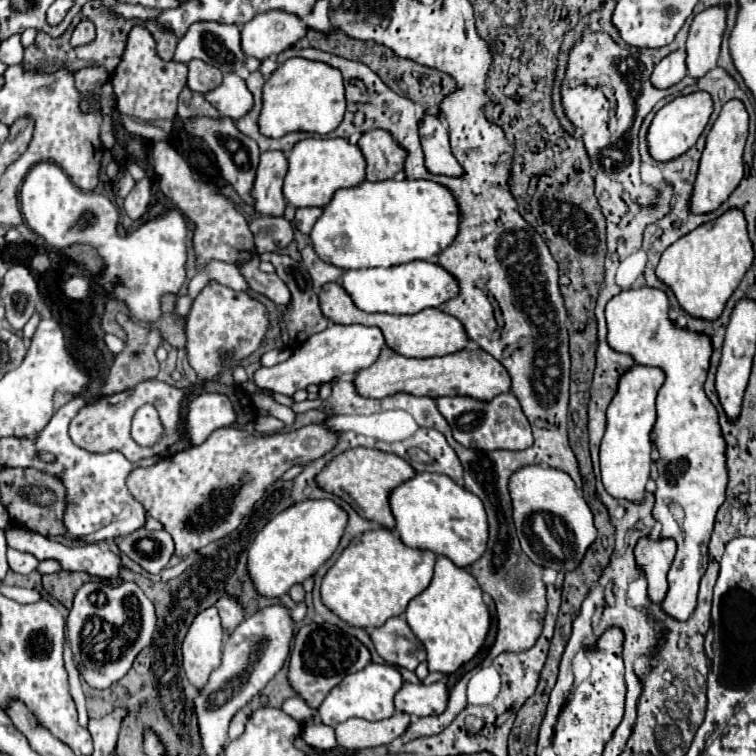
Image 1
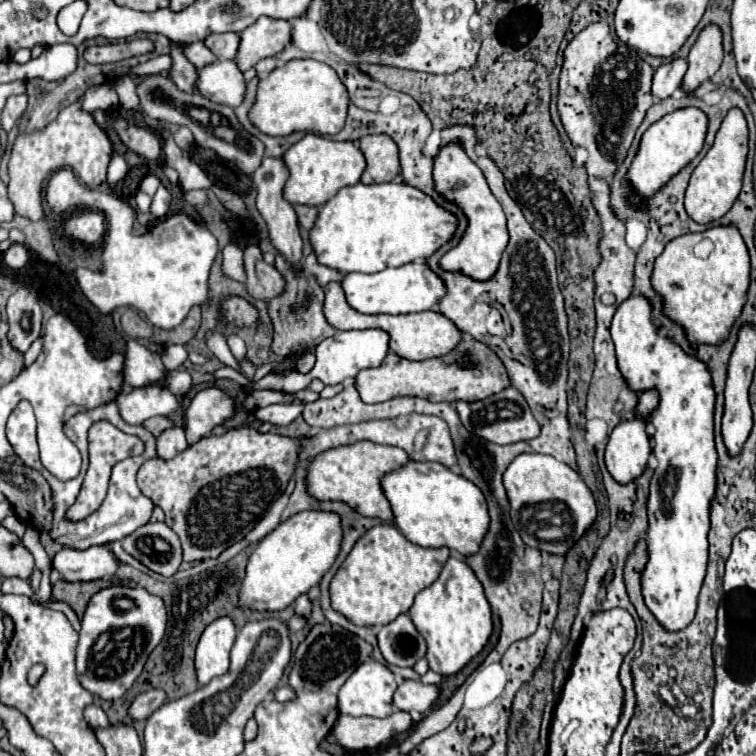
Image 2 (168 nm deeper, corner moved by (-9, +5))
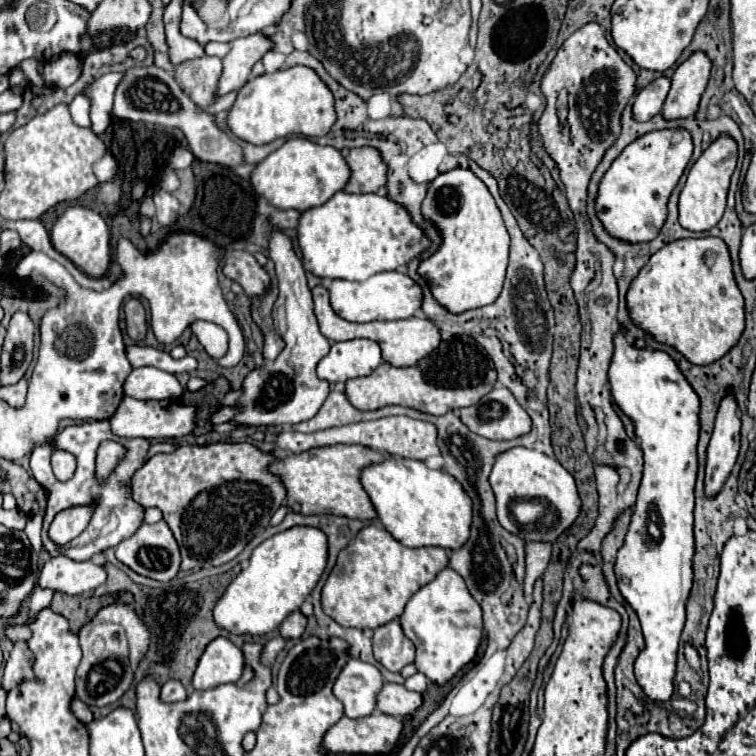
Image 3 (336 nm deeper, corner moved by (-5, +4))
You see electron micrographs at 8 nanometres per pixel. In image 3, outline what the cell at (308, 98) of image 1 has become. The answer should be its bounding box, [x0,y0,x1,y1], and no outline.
[228,66,334,144]

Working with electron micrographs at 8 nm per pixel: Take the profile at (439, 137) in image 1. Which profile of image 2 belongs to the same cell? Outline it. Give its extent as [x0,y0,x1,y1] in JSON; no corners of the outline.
[434,143,508,281]

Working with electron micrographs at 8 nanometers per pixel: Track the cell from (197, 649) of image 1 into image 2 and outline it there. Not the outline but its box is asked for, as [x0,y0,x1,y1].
[196,617,236,685]

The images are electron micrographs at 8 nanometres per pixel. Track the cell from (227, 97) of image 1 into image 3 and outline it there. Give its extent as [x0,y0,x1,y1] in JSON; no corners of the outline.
[174,56,222,108]

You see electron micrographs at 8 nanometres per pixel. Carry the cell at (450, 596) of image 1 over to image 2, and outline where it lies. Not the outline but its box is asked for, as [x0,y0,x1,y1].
[408,557,492,677]

